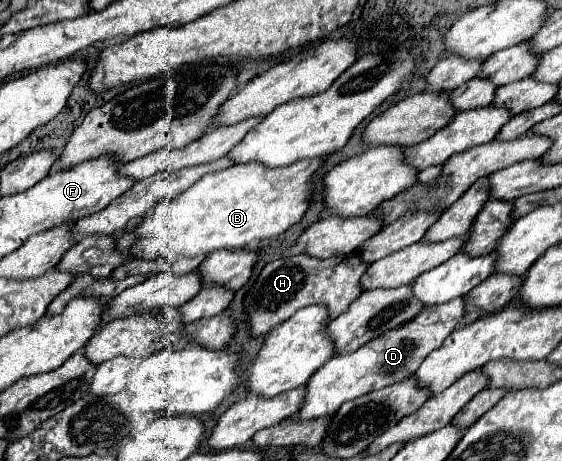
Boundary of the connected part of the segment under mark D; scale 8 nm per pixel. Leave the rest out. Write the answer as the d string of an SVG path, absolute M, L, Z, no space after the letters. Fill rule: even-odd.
M462 296L454 298L450 302L444 302L444 304L426 306L414 320L402 324L400 328L380 334L378 338L370 340L356 352L344 354L344 356L342 354L334 356L306 384L308 394L302 404L302 410L298 412L298 418L310 420L310 418L320 418L320 416L332 416L338 412L338 408L344 402L354 400L372 390L386 388L390 384L396 384L396 382L412 376L420 368L424 358L432 350L440 348L442 342L456 330L456 326L464 318L464 308L466 308L466 302Z

